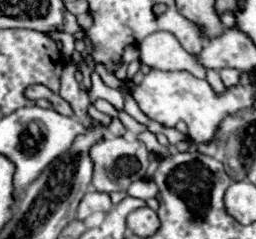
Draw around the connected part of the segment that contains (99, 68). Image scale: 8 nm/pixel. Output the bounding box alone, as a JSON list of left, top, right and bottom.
[95,63,126,89]

